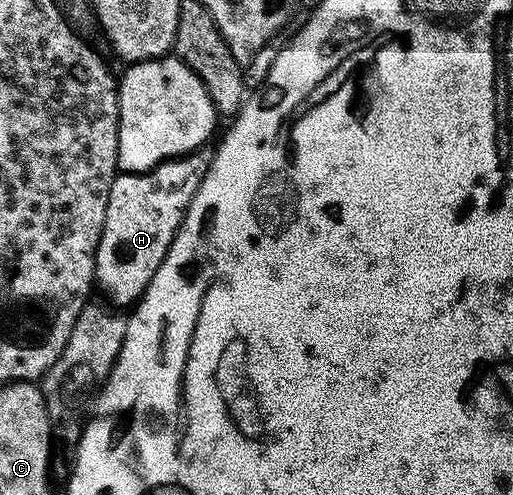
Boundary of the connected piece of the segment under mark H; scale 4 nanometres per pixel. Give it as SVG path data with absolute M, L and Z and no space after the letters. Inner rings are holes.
M206 145L192 154L157 164L152 170L116 173L95 253L95 282L112 307L131 308L143 297L157 268L161 268L214 155L214 149Z

